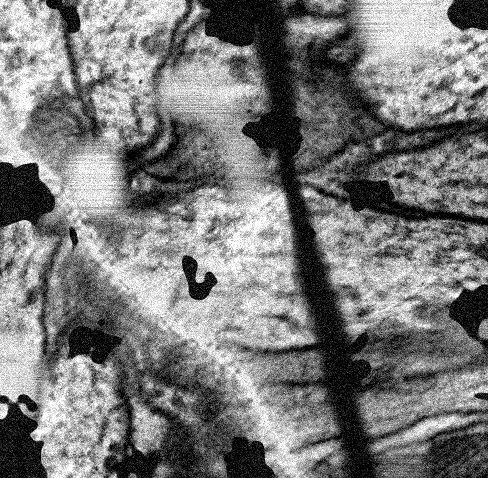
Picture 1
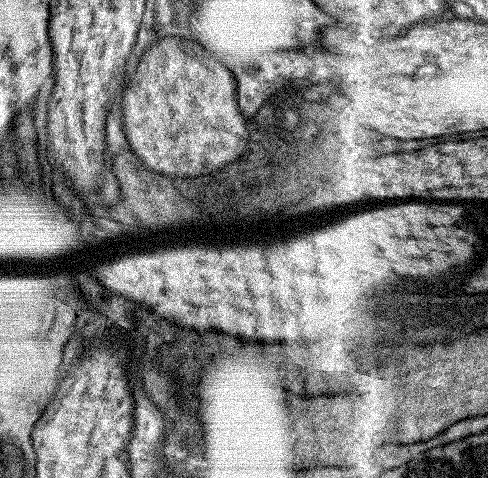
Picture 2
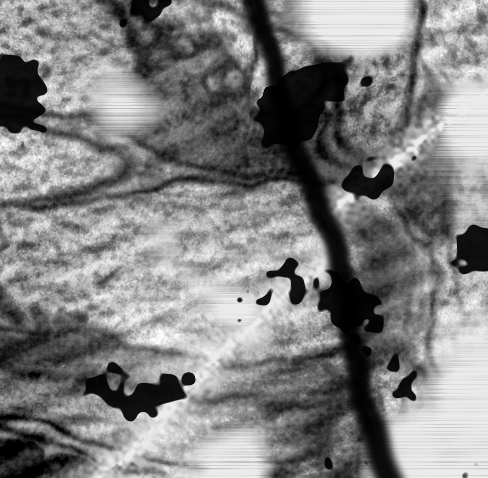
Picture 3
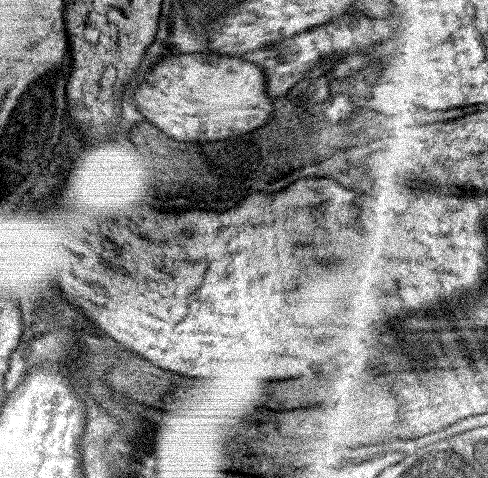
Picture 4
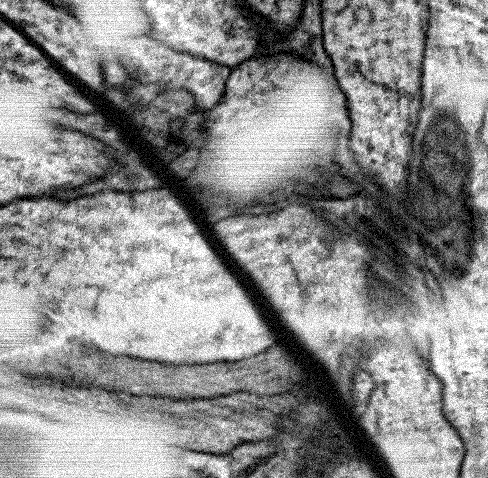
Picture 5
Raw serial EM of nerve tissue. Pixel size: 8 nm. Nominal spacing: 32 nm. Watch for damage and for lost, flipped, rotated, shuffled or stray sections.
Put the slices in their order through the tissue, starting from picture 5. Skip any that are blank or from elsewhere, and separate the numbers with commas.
5, 1, 3, 2, 4

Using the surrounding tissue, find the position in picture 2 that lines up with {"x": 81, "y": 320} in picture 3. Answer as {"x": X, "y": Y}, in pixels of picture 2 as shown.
{"x": 405, "y": 285}

